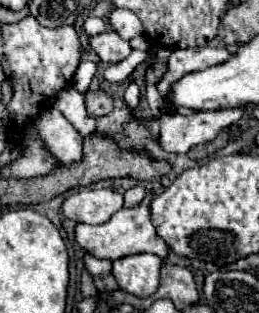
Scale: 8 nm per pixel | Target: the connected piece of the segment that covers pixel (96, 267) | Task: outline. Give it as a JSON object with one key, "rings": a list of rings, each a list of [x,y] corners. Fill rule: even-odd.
{"rings":[[[84,253],[84,267],[92,275],[108,275],[110,273],[110,265],[102,265],[102,261],[90,253]]]}

